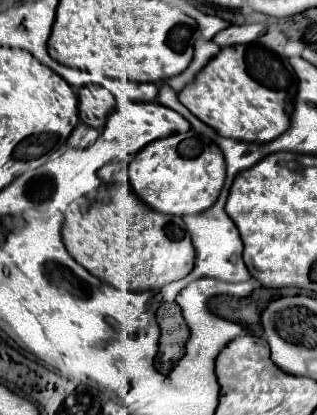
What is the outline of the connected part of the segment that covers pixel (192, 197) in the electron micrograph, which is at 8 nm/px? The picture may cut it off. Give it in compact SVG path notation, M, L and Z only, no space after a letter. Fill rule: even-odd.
M170 135L148 143L130 163L134 193L154 211L170 215L196 215L218 199L226 179L224 155L218 145L204 145L196 135Z

